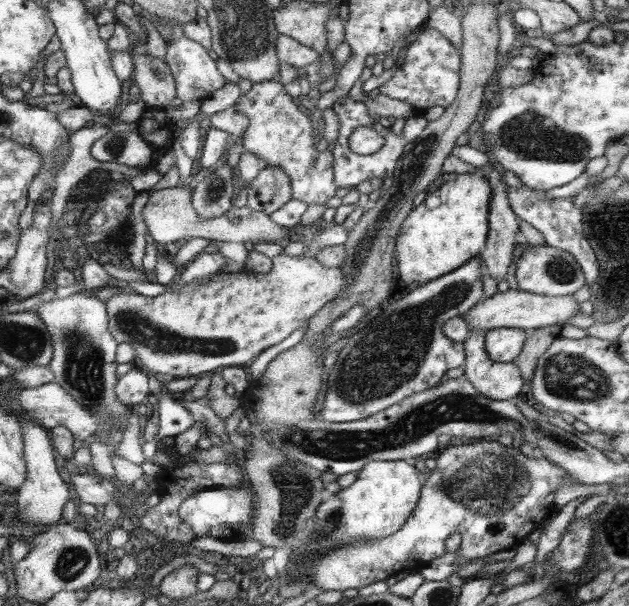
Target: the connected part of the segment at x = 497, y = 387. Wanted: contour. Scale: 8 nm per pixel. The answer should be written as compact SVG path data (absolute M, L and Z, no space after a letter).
M484 331L470 333L463 344L466 356L463 370L480 394L494 400L518 397L525 383L520 369L513 362L498 362L488 356Z

